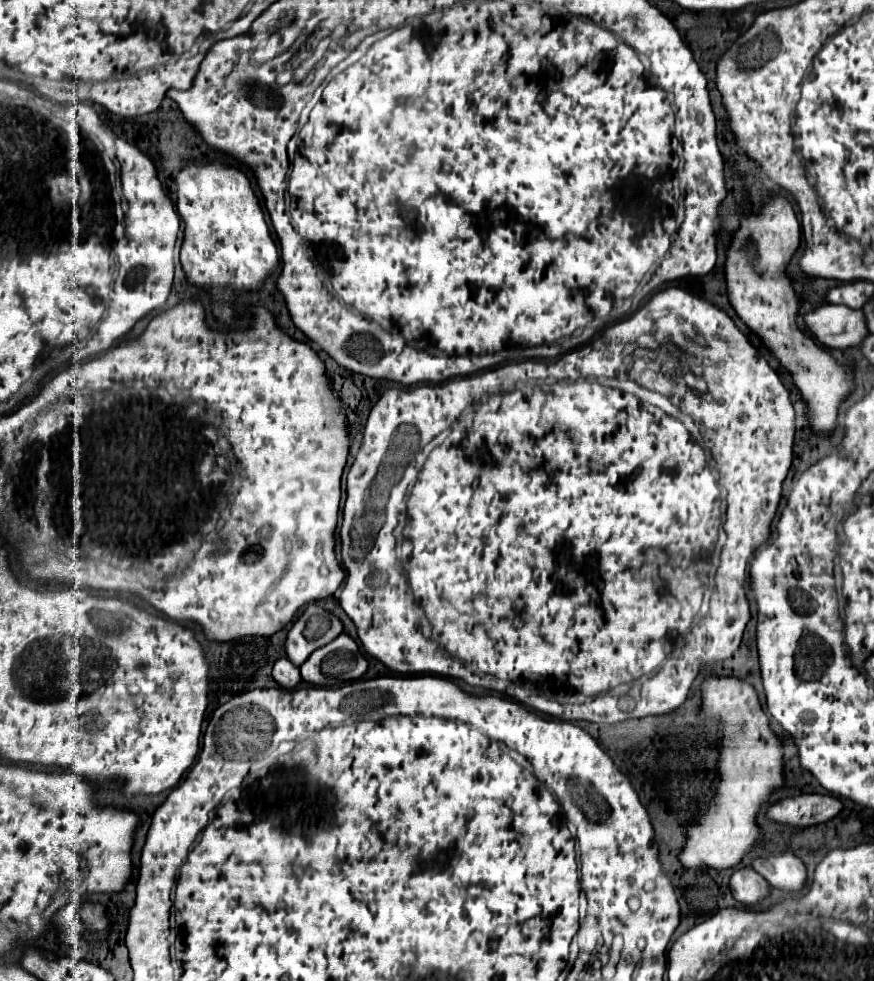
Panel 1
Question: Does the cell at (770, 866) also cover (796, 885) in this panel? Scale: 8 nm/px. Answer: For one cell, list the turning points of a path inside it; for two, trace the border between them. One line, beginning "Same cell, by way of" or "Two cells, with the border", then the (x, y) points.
Same cell, by way of (773, 878)

